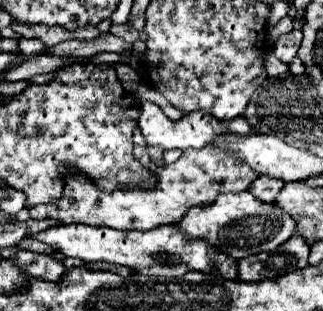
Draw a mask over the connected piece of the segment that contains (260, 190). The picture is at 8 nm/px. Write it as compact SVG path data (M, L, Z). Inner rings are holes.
M257 177L257 181L253 181L253 185L249 185L249 193L261 197L261 201L269 201L273 203L277 193L281 191L285 183L281 179L273 179L273 177Z

